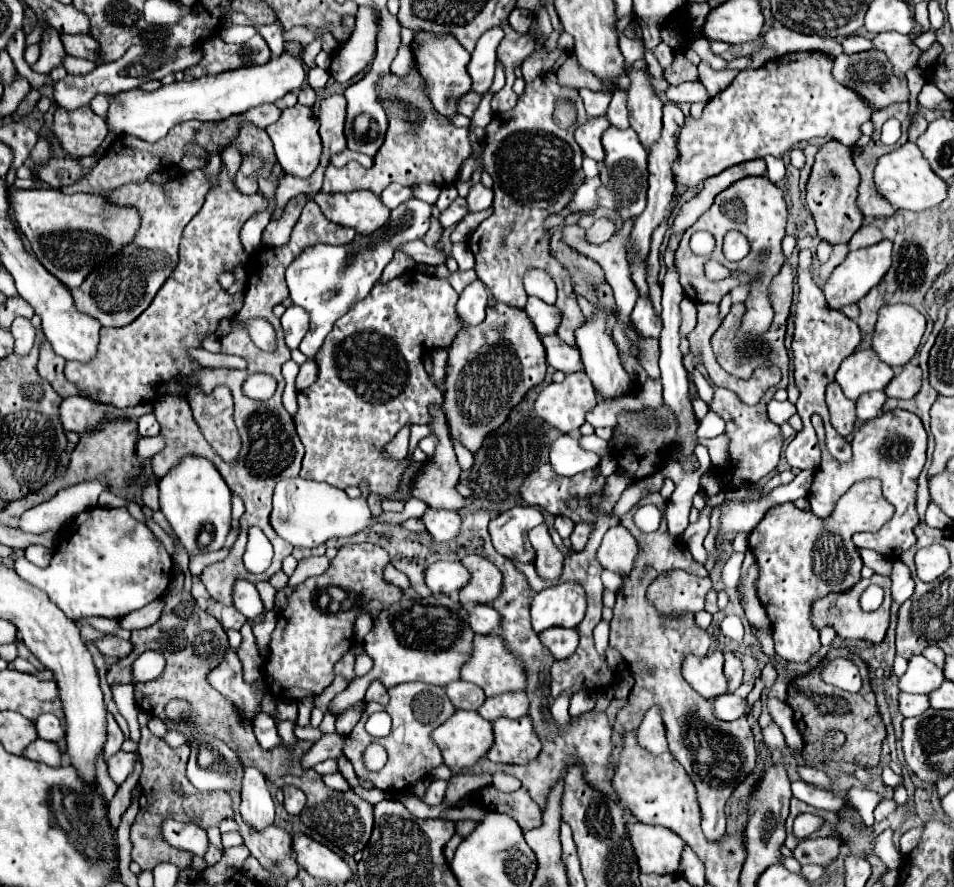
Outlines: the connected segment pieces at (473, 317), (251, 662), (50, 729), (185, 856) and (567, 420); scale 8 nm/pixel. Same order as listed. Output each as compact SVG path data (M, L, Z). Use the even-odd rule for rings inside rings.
M481 280L471 282L459 296L457 314L467 326L475 326L485 318L487 308L487 286Z
M245 622L243 628L241 628L241 636L243 636L243 642L241 642L241 648L239 648L239 658L243 662L243 672L245 672L245 680L247 682L253 682L253 680L259 680L261 678L261 670L263 670L263 660L257 652L257 646L255 646L255 636L253 636L253 630L251 630L251 622Z
M41 714L41 716L37 718L35 726L37 726L39 738L43 738L43 740L57 742L57 740L61 740L61 738L65 736L63 724L61 724L61 722L57 720L57 716L53 716L53 714Z
M141 728L141 742L139 742L139 756L143 760L143 774L139 784L143 786L143 794L147 796L147 806L139 810L135 824L131 826L131 860L141 866L141 870L153 870L159 862L173 862L179 868L189 866L189 852L177 850L169 846L161 836L161 822L165 818L175 818L179 822L193 822L201 828L217 826L221 818L231 818L231 798L223 790L201 792L193 788L193 784L185 776L189 746L183 744L179 748L169 748L163 738L151 734L149 728ZM175 790L183 790L181 794Z
M585 370L569 374L563 382L553 382L541 390L535 410L553 428L563 434L577 430L585 422L585 412L597 404L597 392Z

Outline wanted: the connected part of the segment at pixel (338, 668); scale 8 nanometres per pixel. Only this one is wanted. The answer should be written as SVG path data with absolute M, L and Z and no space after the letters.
M345 652L343 658L335 664L335 674L343 676L349 684L357 678L357 674L355 674L355 656L351 652Z

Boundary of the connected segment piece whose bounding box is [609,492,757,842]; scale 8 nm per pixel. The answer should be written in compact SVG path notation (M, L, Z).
M647 492L623 518L621 518L621 524L633 534L633 538L637 540L639 544L639 556L635 560L635 568L631 574L623 576L623 586L617 590L617 602L615 602L615 608L613 608L613 620L611 620L611 638L609 638L609 644L613 648L617 648L623 658L627 660L629 668L635 672L635 686L631 690L631 696L629 696L629 704L625 708L619 710L617 714L617 720L615 720L615 732L623 734L627 730L635 730L639 728L641 720L643 720L643 714L645 710L649 710L653 704L661 706L663 710L663 724L667 728L667 740L669 740L669 750L671 754L679 760L679 764L687 770L687 774L691 776L695 788L697 788L697 802L701 806L701 828L703 828L703 834L709 842L717 842L719 838L725 836L725 802L727 798L731 796L731 792L735 790L735 784L711 784L711 782L743 782L745 776L755 768L755 758L757 758L757 752L755 752L755 742L753 742L753 732L747 724L747 714L743 714L741 718L733 720L733 722L721 722L717 720L713 714L711 714L711 706L705 698L701 698L687 682L685 678L681 676L681 662L683 662L683 656L687 652L693 652L697 656L705 656L709 652L709 646L711 646L711 636L707 634L707 630L699 628L693 620L691 614L681 614L681 616L661 616L659 610L647 600L647 588L649 584L661 576L661 574L667 574L671 570L685 570L689 574L695 574L695 576L706 577L709 575L705 570L703 564L695 562L695 558L691 556L691 552L687 550L687 546L683 544L683 540L679 536L671 536L669 530L667 530L667 520L665 516L661 518L661 526L659 530L655 532L641 532L635 522L633 522L633 514L645 506L645 504L653 504L657 506L661 512L667 510L667 500L661 498L659 492Z

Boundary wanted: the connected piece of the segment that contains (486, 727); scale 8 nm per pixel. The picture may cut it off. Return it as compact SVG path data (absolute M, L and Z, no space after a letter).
M457 710L447 722L431 732L433 742L439 746L445 764L453 774L473 766L493 744L491 722L477 712Z

